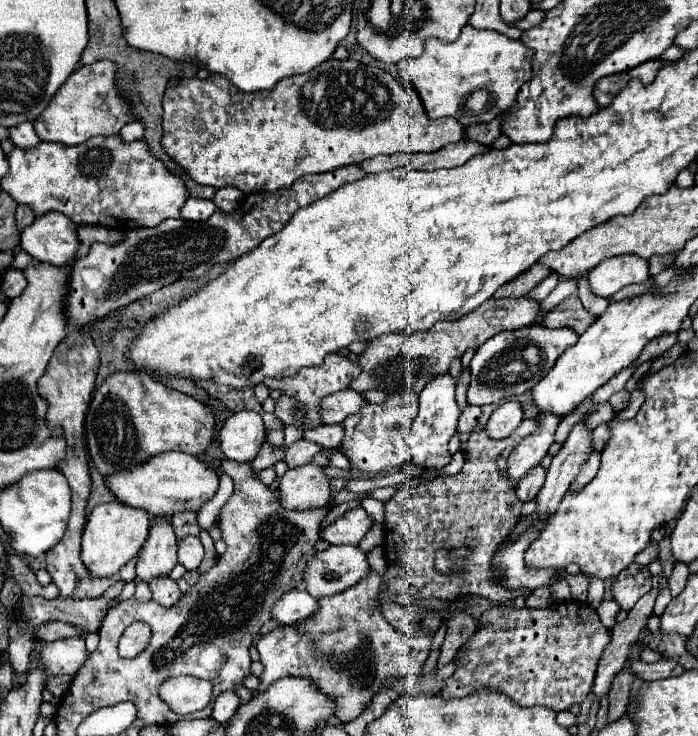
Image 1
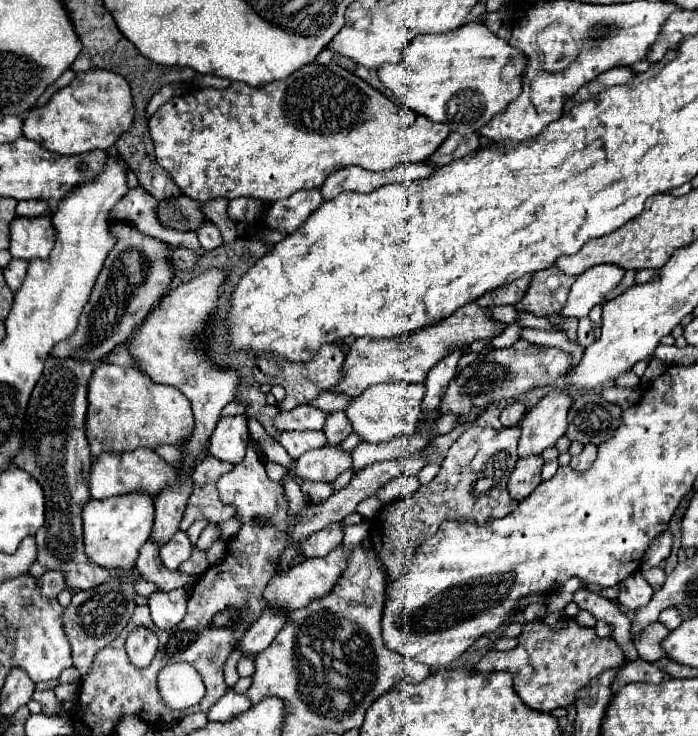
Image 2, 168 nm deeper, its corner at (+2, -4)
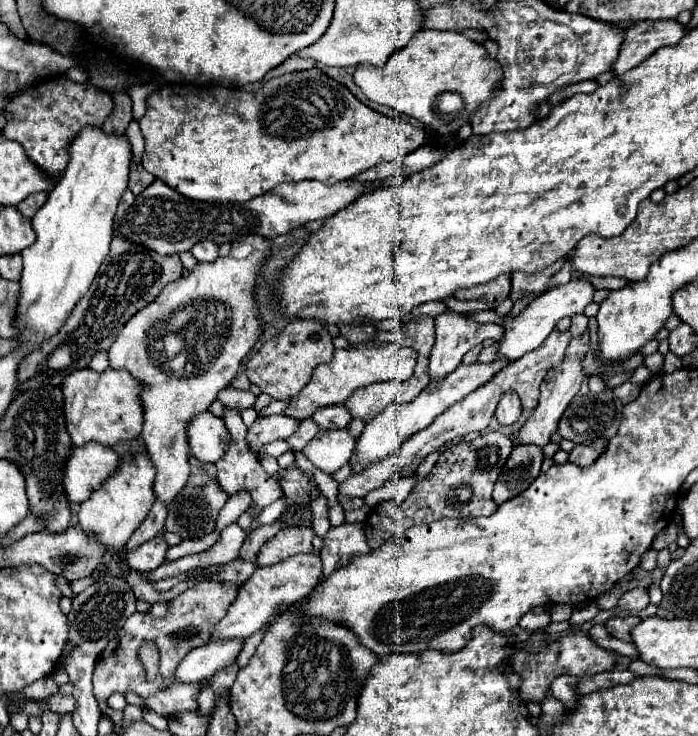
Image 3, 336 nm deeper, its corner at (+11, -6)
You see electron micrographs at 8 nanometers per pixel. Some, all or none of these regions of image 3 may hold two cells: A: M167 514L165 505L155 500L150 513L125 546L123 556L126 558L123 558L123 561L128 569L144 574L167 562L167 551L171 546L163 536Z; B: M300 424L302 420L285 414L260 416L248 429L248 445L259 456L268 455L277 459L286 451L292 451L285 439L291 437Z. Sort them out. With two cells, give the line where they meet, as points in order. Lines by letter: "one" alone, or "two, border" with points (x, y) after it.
A: two, border (162, 534), (157, 534), (135, 549), (124, 553)
B: two, border (284, 440), (282, 438), (271, 440), (265, 443), (257, 451), (258, 453)

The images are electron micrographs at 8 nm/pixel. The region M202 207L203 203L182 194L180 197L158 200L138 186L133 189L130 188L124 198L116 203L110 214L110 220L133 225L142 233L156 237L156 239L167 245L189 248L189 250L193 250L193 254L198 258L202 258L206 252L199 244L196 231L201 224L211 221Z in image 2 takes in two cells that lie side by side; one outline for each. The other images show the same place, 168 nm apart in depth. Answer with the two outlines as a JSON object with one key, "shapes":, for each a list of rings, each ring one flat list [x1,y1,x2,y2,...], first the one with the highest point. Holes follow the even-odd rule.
{"shapes":[[[140,186,130,188,112,209,110,220,133,225,142,233,156,237,167,245,189,248,198,258,202,258,206,252,199,244,196,232,176,231,161,225,156,217,157,203,158,199]],[[181,194,180,197,158,200,156,217,168,229,196,232,201,224,211,221,202,207,203,203]]]}

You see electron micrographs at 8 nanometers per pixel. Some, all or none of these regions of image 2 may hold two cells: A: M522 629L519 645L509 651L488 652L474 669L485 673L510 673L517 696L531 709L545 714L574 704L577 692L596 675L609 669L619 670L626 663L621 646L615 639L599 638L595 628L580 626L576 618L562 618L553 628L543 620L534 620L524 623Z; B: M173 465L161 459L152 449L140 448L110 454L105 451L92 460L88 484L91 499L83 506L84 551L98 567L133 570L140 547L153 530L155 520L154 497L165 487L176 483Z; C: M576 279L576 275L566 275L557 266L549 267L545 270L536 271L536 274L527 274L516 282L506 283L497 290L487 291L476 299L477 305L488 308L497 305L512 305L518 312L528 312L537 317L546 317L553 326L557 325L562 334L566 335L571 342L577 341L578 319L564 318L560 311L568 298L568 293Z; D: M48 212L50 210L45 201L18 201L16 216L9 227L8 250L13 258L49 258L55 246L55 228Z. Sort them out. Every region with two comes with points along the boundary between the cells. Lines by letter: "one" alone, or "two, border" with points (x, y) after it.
A: one
B: two, border (91, 498), (102, 499), (133, 490), (145, 491), (153, 498)
C: two, border (532, 274), (524, 295), (513, 305)
D: two, border (47, 215), (31, 217), (16, 216)

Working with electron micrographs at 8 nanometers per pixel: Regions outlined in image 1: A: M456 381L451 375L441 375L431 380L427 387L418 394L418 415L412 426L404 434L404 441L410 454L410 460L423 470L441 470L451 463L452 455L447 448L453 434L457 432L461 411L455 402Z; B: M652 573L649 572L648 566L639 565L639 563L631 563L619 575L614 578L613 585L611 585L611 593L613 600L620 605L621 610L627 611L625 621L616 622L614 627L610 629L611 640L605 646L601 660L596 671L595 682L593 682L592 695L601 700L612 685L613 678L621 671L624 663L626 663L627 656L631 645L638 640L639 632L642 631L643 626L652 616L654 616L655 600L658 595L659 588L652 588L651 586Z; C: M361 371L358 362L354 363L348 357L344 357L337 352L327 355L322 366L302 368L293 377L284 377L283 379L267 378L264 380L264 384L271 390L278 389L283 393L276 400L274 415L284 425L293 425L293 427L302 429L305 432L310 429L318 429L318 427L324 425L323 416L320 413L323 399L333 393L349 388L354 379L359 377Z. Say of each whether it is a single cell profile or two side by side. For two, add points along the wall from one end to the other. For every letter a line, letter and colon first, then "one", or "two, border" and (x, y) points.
A: one
B: two, border (652, 588), (639, 600), (627, 611)
C: one

